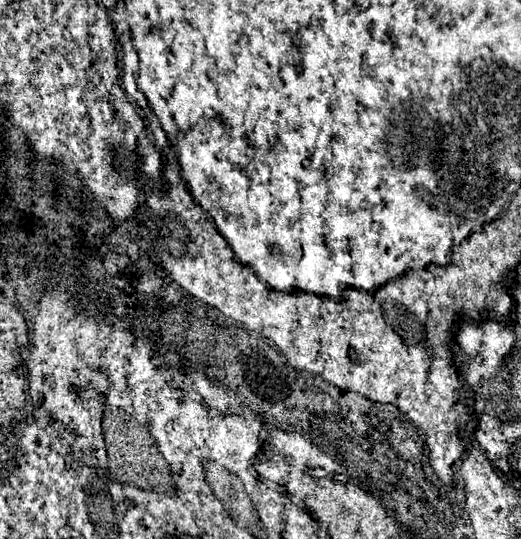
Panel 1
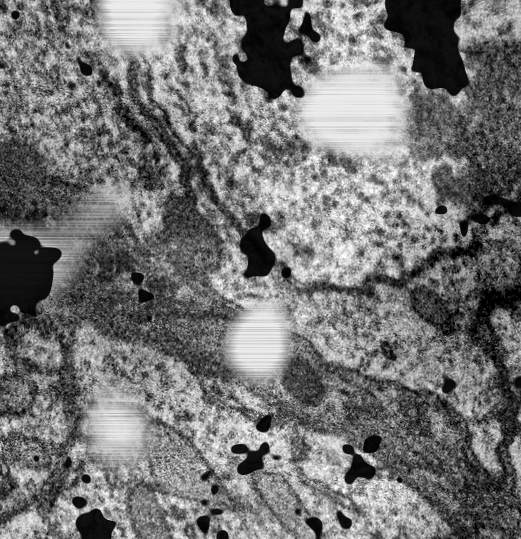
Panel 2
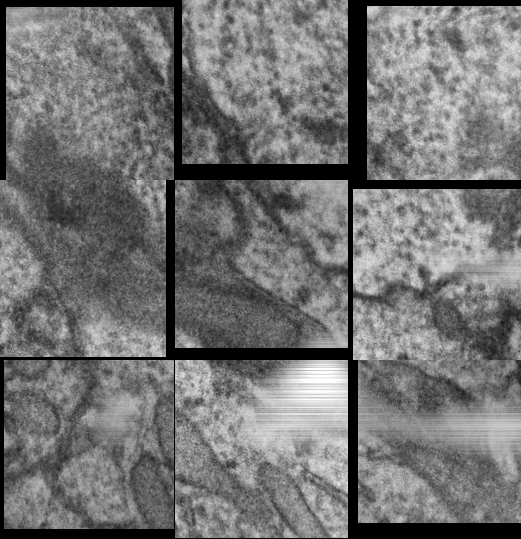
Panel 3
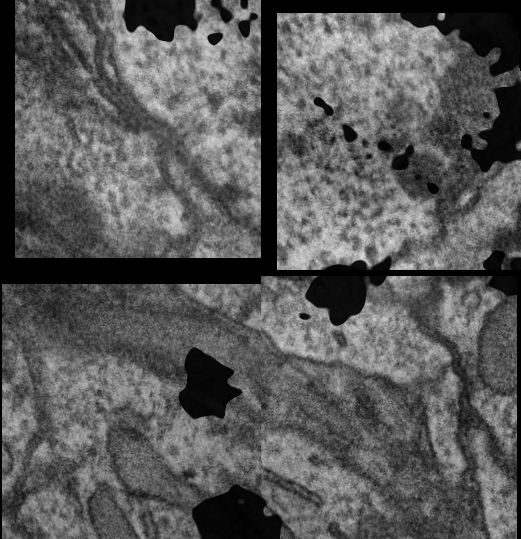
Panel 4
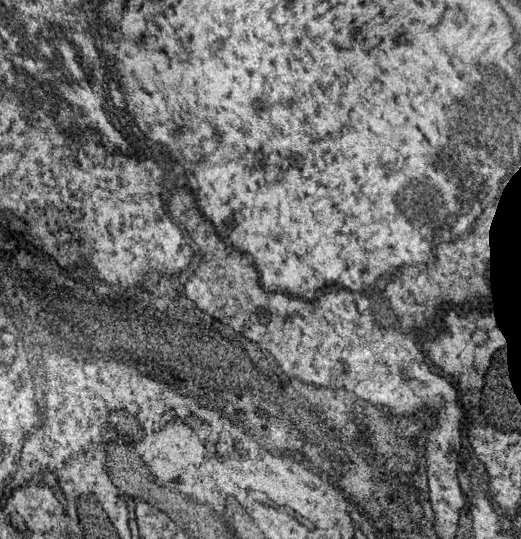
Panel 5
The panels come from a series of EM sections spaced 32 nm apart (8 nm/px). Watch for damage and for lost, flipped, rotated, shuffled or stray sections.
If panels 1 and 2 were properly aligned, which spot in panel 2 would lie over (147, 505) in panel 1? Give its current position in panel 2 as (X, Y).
(194, 513)

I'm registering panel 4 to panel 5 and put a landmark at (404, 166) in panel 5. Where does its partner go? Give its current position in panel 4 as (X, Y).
(403, 141)

